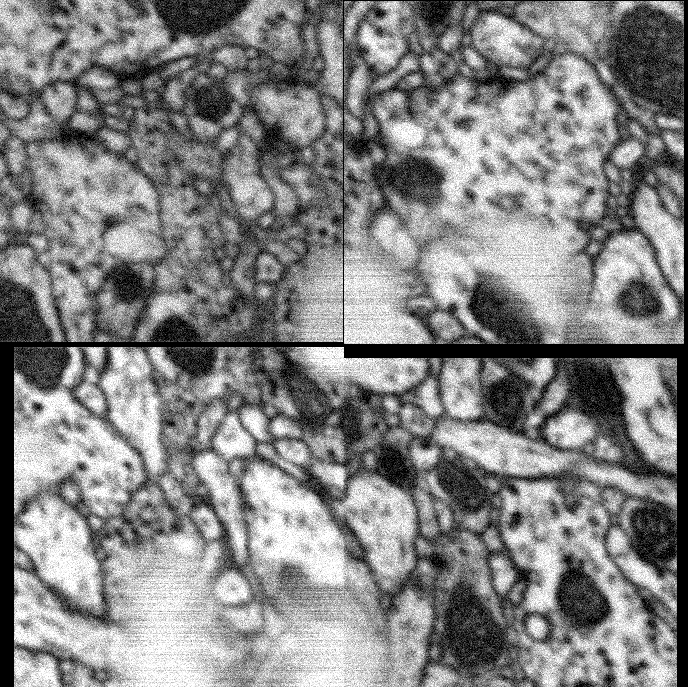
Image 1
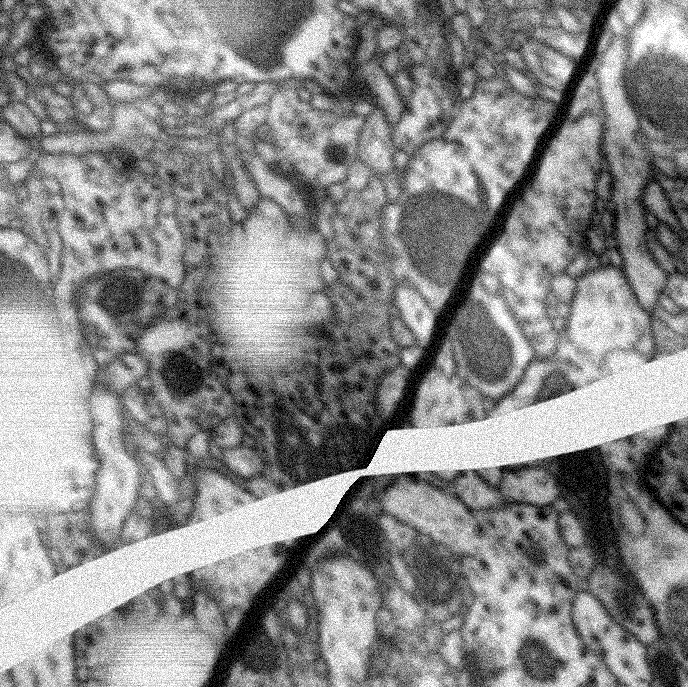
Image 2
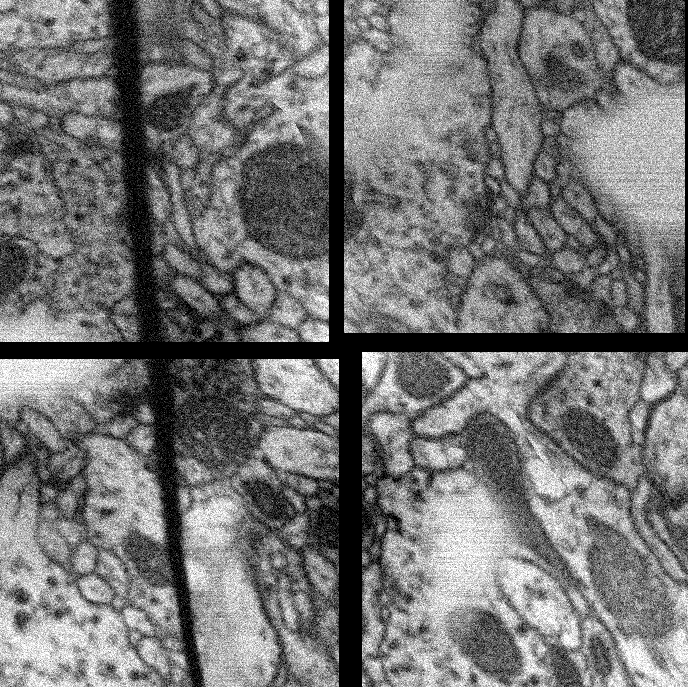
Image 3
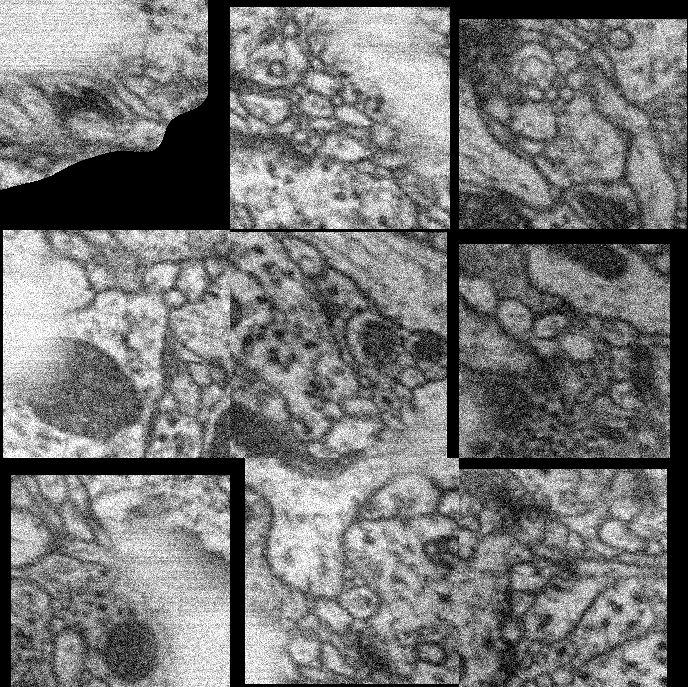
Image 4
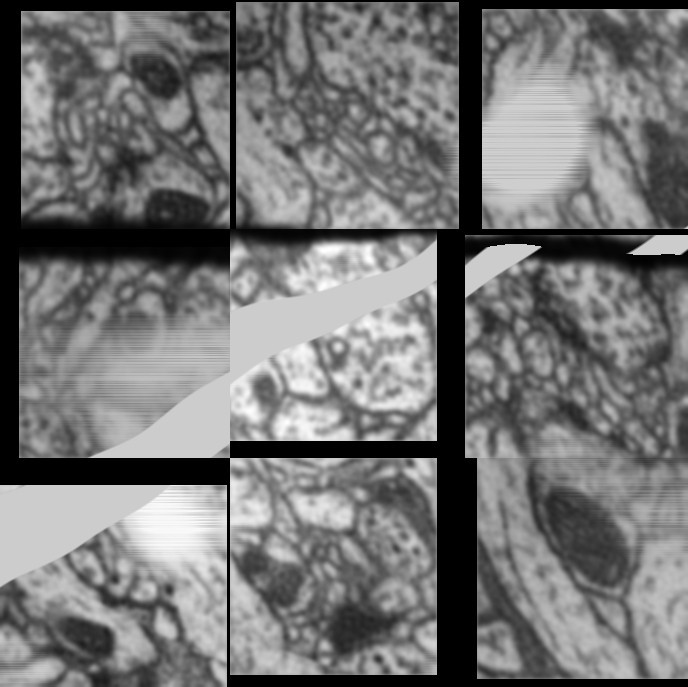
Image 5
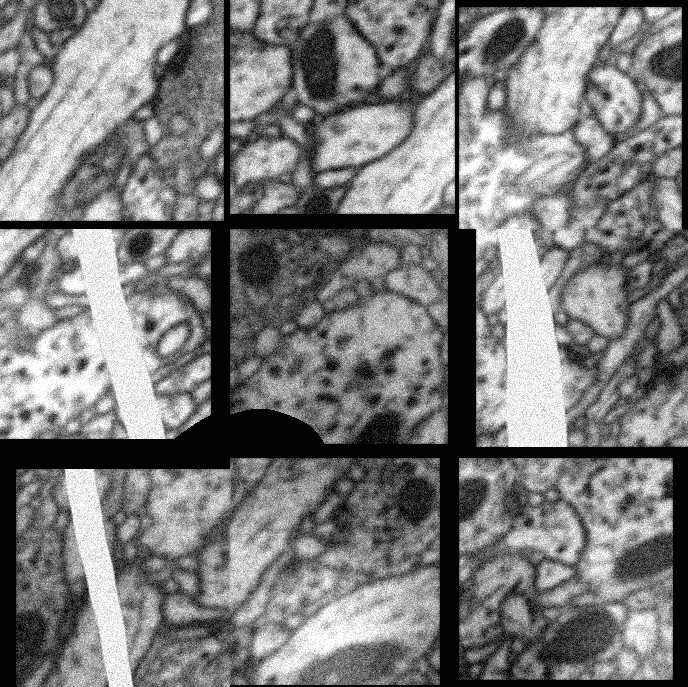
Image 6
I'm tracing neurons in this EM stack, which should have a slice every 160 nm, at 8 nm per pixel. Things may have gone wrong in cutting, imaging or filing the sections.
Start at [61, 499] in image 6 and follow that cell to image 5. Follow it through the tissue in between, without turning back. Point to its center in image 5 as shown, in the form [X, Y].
[535, 352]

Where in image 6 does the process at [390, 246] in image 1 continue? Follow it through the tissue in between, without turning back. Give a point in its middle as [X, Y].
[333, 68]

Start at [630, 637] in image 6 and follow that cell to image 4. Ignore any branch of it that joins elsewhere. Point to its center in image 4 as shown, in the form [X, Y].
[611, 531]

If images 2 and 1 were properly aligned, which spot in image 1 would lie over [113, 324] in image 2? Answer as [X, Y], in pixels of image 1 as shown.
[115, 322]

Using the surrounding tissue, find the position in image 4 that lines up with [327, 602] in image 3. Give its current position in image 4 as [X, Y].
[348, 283]

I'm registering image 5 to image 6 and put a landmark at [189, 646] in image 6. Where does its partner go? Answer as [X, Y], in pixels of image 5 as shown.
[387, 511]

